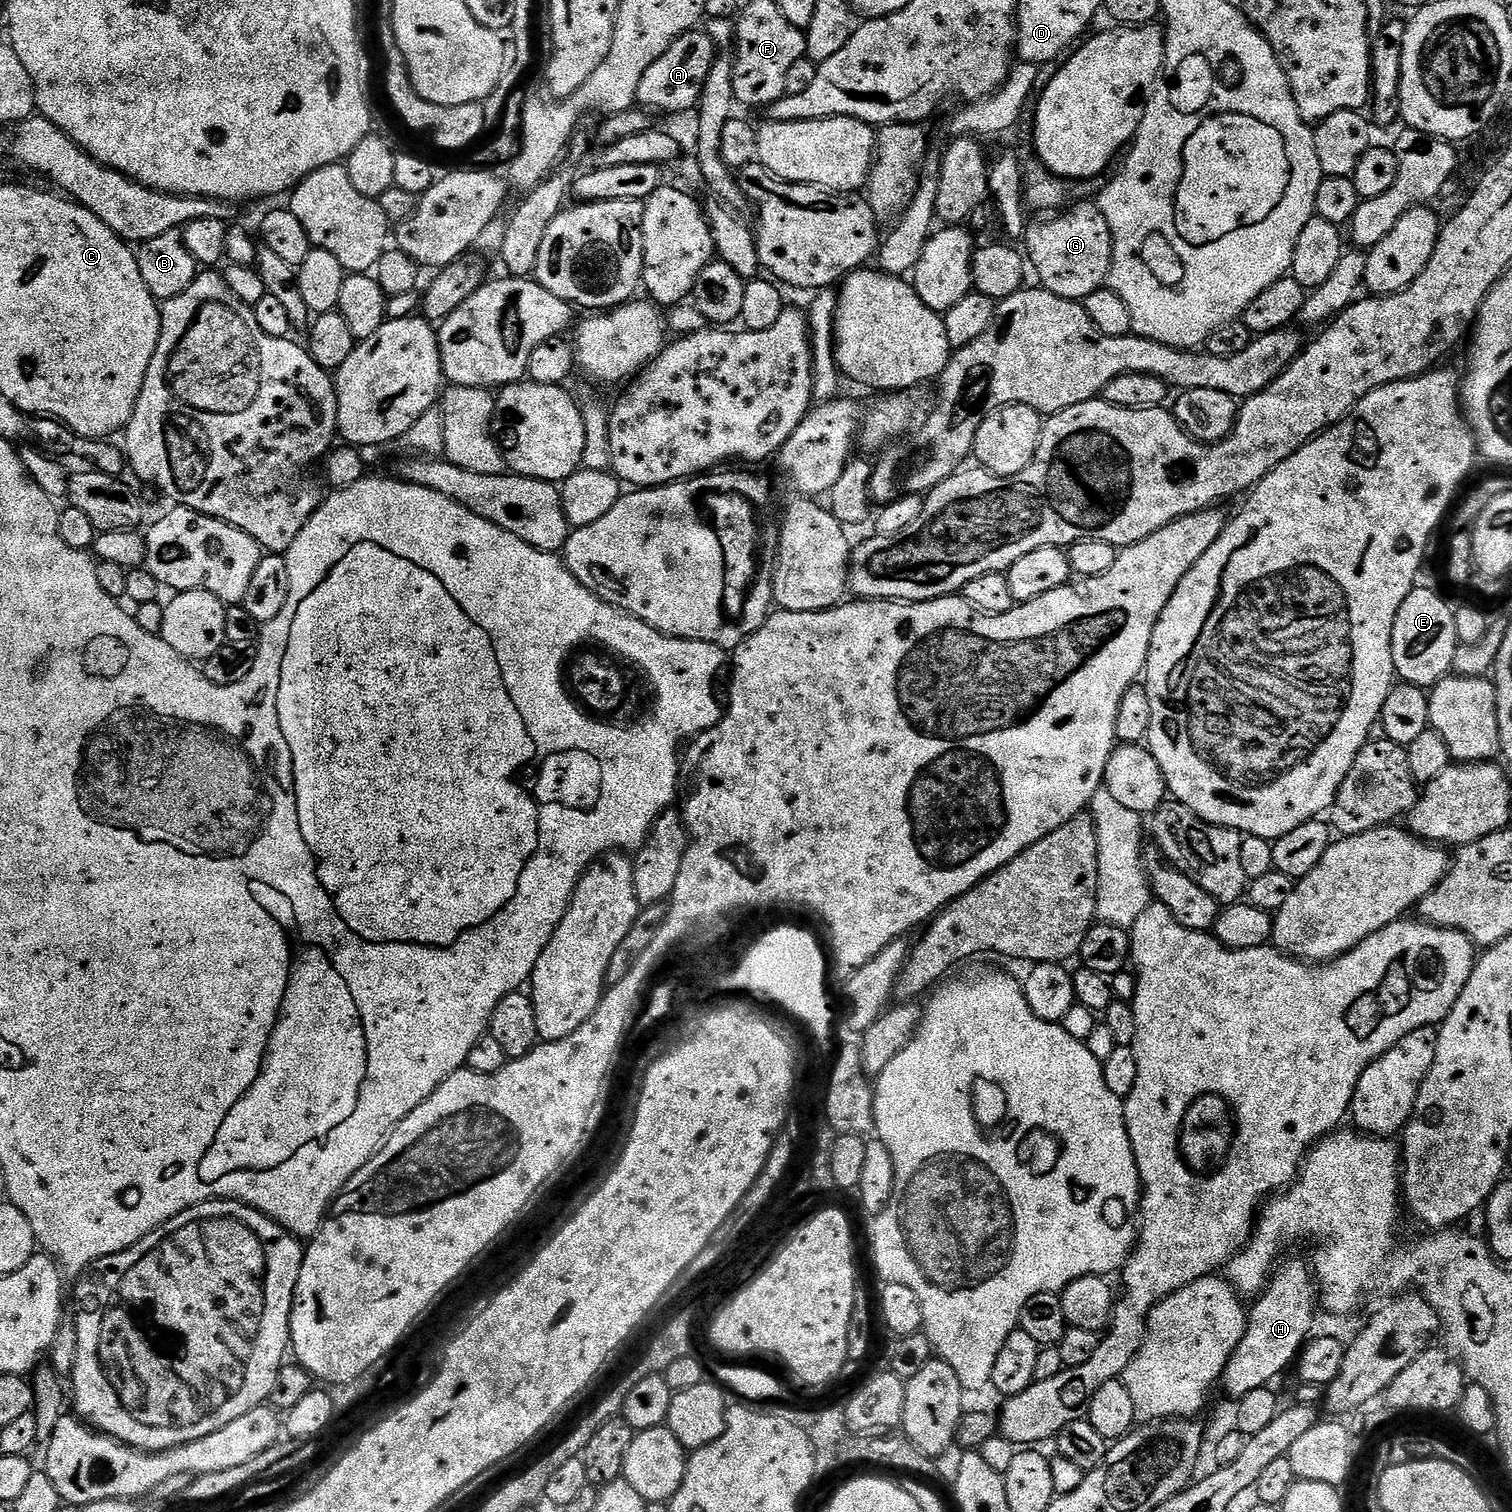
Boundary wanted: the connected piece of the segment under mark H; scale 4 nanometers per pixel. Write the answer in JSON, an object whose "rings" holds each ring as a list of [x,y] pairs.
{"rings":[[[1281,1259],[1268,1287],[1253,1303],[1257,1304],[1247,1309],[1246,1334],[1242,1334],[1242,1342],[1238,1342],[1230,1362],[1224,1367],[1222,1385],[1225,1397],[1237,1401],[1250,1394],[1250,1390],[1269,1387],[1273,1383],[1271,1380],[1278,1379],[1287,1368],[1289,1371],[1295,1365],[1300,1349],[1313,1335],[1316,1308],[1318,1312],[1318,1285],[1313,1269],[1305,1261],[1304,1264],[1300,1260]]]}

